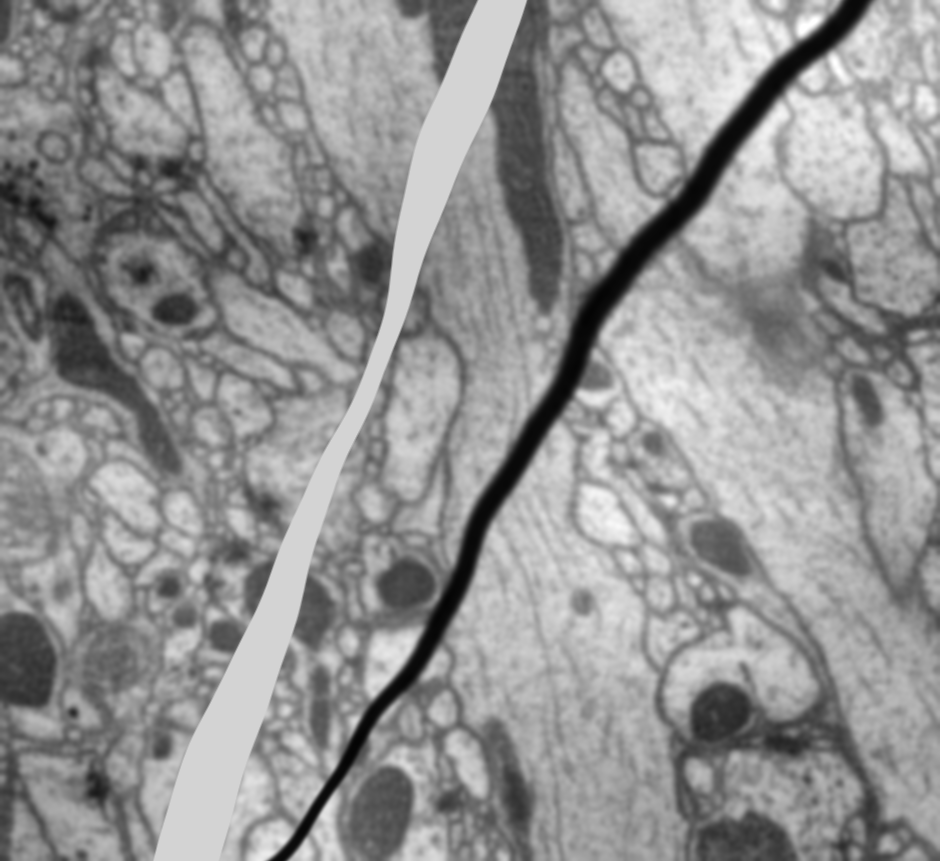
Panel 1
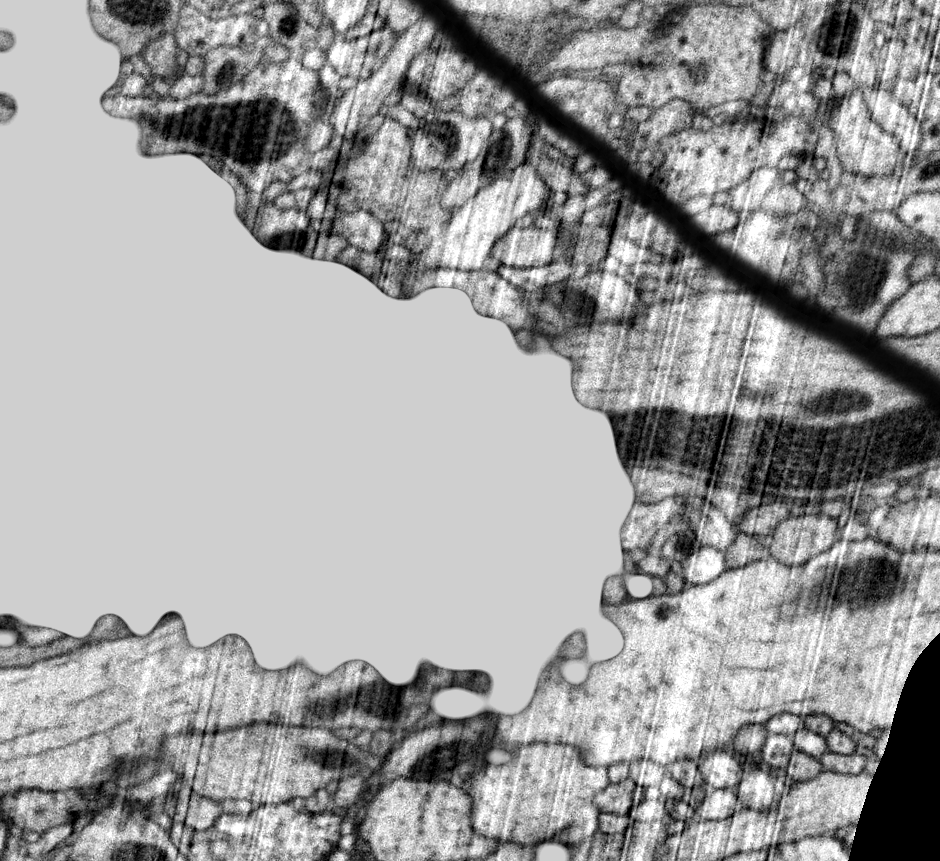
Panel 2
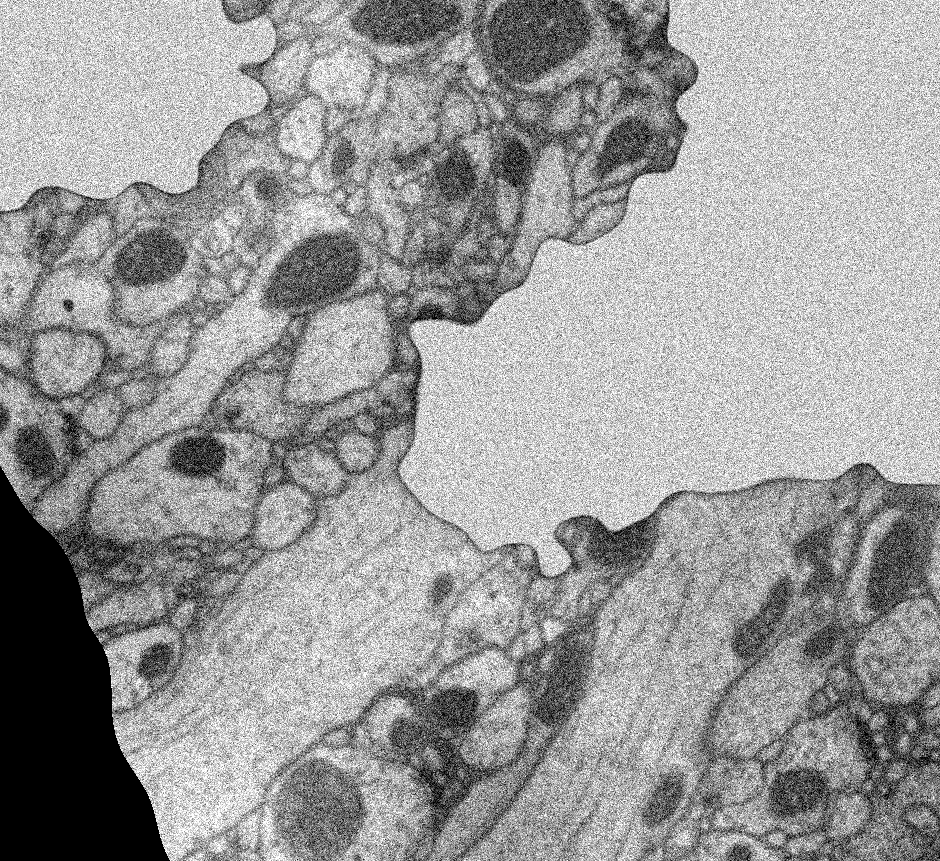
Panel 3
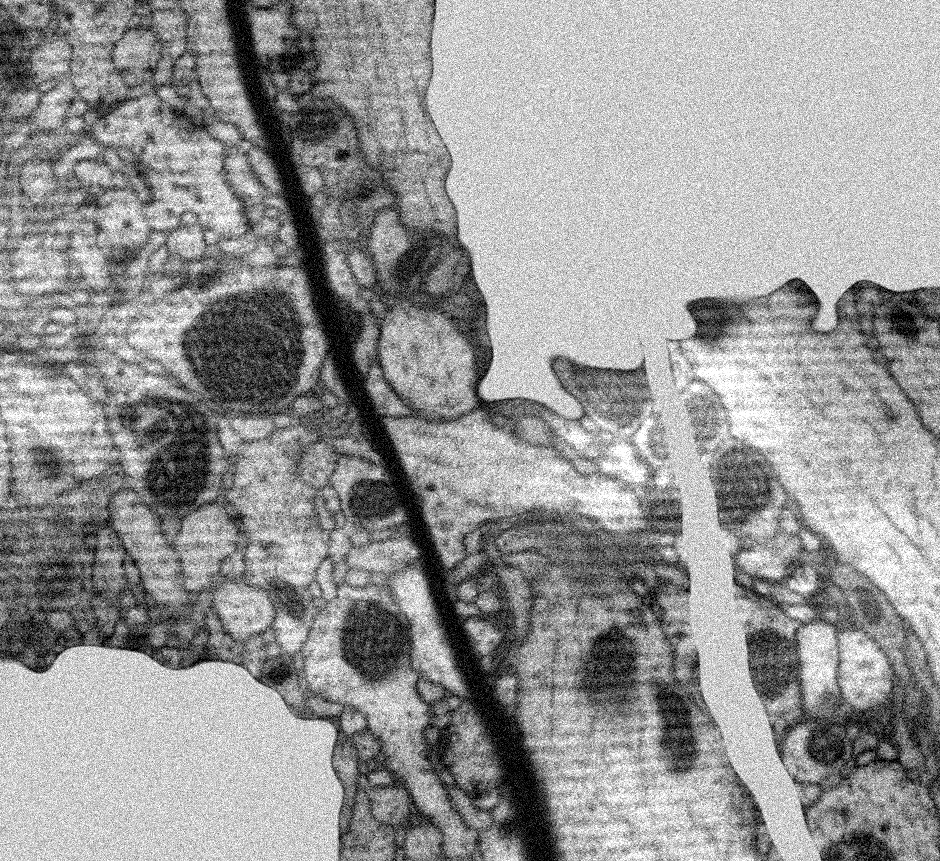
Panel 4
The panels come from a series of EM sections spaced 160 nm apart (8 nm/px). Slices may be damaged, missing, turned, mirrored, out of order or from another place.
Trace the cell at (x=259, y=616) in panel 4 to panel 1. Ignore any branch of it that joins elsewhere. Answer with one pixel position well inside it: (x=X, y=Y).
(x=129, y=550)

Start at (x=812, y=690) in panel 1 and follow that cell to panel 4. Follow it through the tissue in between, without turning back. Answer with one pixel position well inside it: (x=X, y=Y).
(x=867, y=683)

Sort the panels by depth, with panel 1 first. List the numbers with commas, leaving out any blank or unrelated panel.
1, 2, 3, 4

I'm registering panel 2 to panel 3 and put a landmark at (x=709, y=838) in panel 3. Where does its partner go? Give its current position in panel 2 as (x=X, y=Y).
(x=144, y=827)

